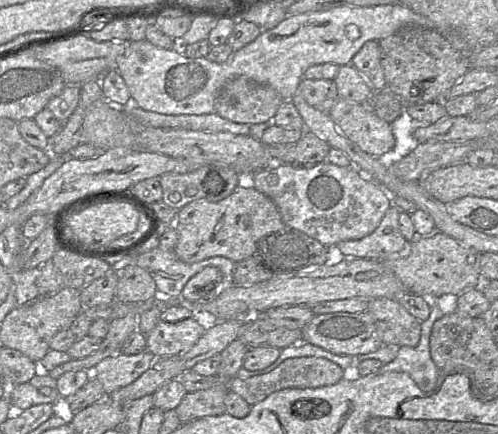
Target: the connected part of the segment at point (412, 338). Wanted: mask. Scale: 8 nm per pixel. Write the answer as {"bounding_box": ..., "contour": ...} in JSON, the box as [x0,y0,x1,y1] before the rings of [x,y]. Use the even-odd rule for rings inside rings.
{"bounding_box":[368,299,421,347],"contour":[[[397,299],[371,300],[368,310],[376,320],[382,346],[415,347],[421,337],[421,321],[411,315]]]}

